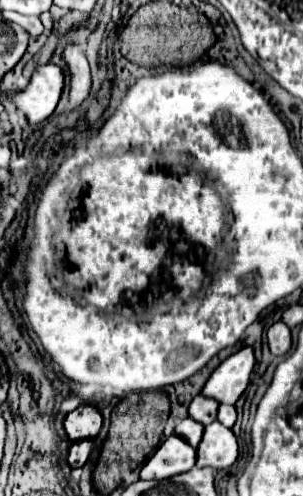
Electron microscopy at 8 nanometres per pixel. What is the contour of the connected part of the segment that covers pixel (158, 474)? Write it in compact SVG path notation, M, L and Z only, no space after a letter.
M171 435L143 465L141 479L169 479L173 475L185 473L195 465L195 449Z

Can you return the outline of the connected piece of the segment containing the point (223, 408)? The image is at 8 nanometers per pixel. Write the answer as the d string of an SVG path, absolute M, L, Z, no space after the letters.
M219 405L219 413L217 413L217 421L219 423L223 423L225 427L231 429L235 419L237 419L237 411L235 411L233 405Z

